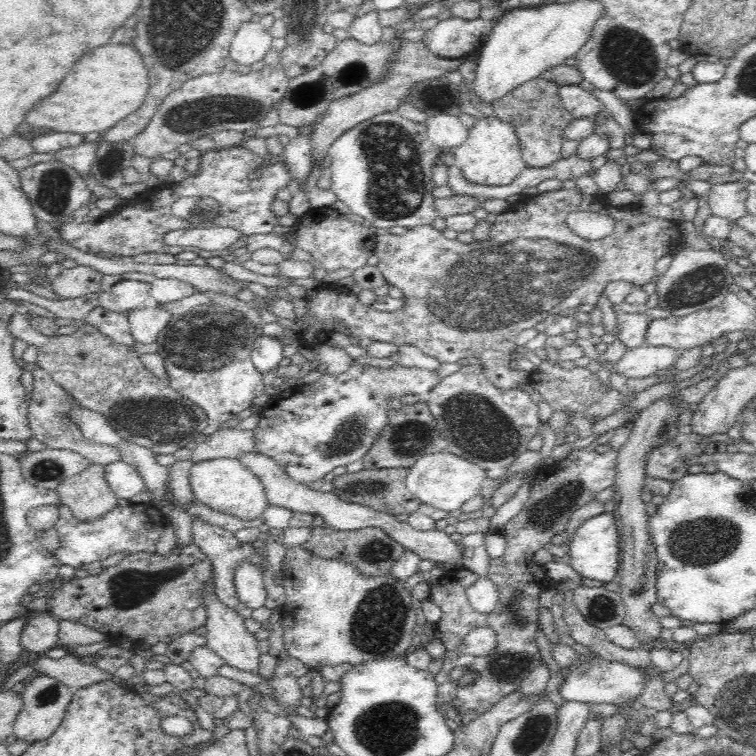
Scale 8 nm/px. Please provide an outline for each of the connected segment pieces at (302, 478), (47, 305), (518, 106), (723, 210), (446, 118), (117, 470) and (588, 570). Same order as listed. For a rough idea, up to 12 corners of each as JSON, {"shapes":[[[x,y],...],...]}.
{"shapes":[[[352,363],[286,387],[254,451],[310,488],[364,462],[436,371]],[[19,287],[13,291],[25,300],[57,317],[85,323],[93,309],[89,298],[54,301]],[[536,78],[491,102],[527,167],[554,164],[576,119]],[[743,180],[711,185],[712,215],[731,223],[748,215]],[[437,114],[426,119],[429,139],[453,151],[469,137],[459,117]],[[130,464],[105,466],[105,480],[116,499],[132,501],[145,488]],[[613,513],[584,521],[568,563],[578,580],[616,581],[620,546]]]}

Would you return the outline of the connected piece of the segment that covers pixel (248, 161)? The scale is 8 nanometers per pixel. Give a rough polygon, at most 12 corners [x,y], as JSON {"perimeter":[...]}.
{"perimeter":[[244,146],[207,152],[201,173],[171,182],[171,196],[219,204],[213,227],[248,236],[272,233],[286,162]]}

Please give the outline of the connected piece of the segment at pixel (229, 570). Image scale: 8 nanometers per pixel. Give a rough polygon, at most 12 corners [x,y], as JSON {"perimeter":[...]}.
{"perimeter":[[195,519],[193,542],[212,564],[218,598],[236,609],[236,572],[248,562],[264,573],[252,543]]}

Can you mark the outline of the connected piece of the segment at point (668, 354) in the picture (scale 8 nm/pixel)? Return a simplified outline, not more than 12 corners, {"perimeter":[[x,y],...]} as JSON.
{"perimeter":[[666,346],[627,350],[613,372],[641,379],[674,365],[678,350]]}

